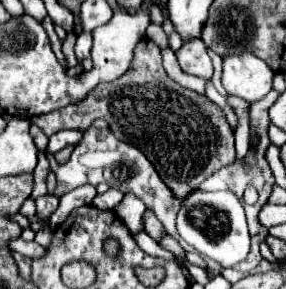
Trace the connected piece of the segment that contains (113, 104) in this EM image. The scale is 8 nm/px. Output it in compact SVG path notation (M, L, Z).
M146 38L136 47L132 67L122 77L112 83L102 83L76 105L32 117L30 121L50 137L60 129L86 131L94 119L108 121L118 139L138 147L178 197L186 197L220 167L232 163L234 131L224 111L206 95L188 91L172 81L162 67L160 49Z

